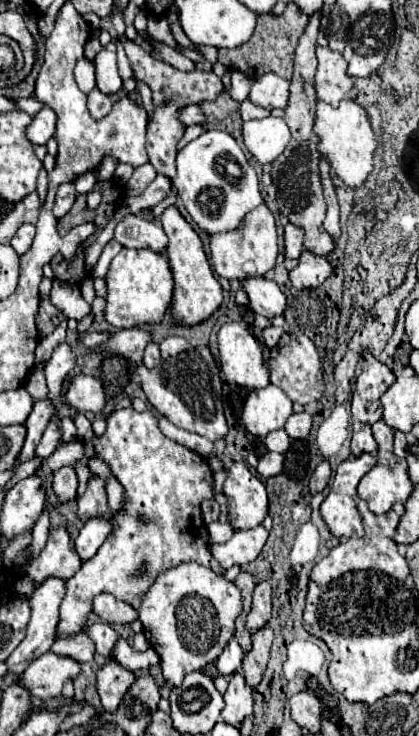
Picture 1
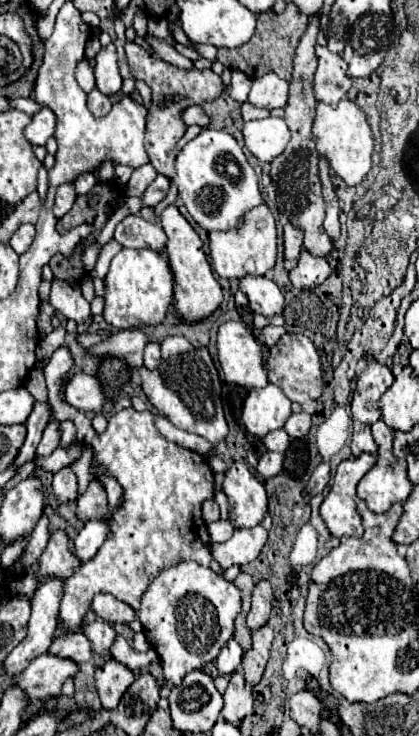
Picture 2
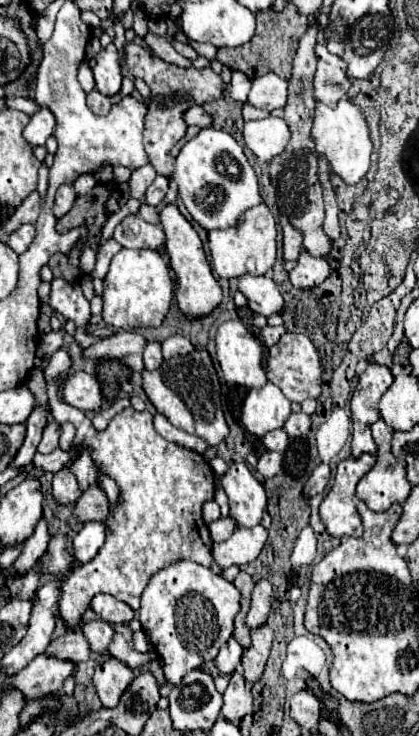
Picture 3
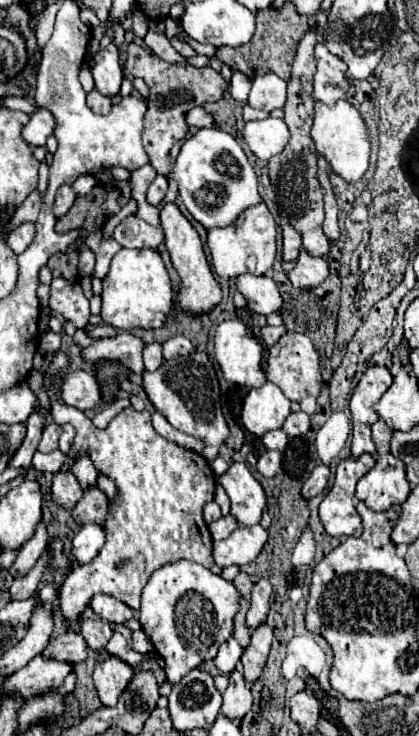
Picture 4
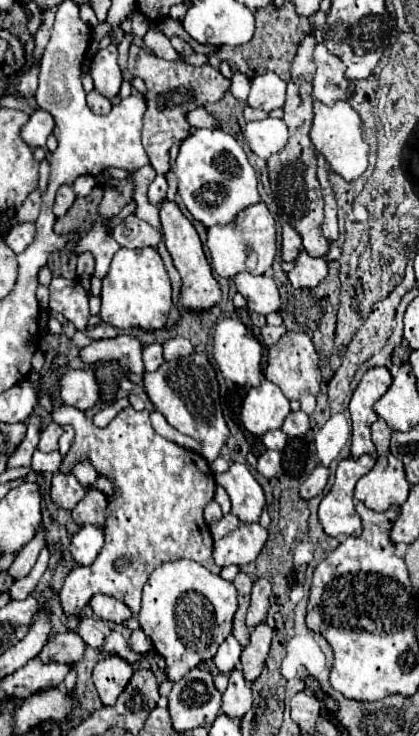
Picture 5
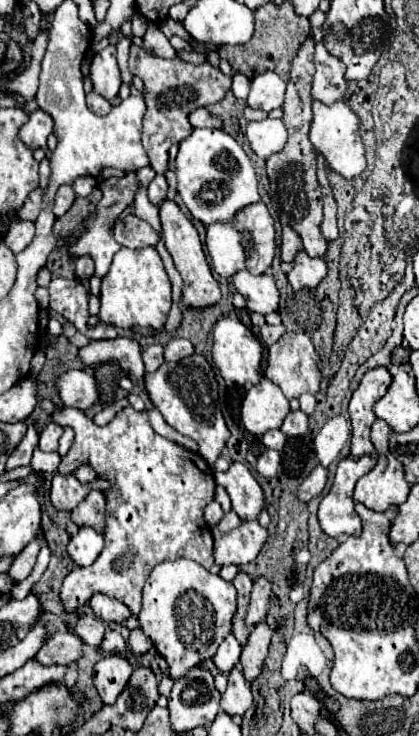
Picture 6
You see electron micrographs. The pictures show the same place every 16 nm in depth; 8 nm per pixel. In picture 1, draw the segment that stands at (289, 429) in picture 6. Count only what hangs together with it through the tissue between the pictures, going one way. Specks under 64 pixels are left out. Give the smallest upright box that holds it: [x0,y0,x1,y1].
[284,412,312,438]

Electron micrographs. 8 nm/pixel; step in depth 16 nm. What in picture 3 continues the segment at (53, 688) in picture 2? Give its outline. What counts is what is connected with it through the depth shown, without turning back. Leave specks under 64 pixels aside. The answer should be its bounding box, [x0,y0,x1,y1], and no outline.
[6,656,76,698]

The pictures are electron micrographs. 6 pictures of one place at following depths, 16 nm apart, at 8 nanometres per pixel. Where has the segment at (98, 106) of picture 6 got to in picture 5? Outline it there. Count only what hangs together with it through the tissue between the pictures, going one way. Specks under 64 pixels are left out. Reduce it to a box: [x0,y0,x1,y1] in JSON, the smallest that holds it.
[86,90,112,114]

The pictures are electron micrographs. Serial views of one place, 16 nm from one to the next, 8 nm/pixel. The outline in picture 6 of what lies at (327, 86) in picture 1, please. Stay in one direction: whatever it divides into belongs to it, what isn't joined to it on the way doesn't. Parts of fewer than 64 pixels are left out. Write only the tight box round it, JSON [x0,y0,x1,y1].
[312,42,346,106]

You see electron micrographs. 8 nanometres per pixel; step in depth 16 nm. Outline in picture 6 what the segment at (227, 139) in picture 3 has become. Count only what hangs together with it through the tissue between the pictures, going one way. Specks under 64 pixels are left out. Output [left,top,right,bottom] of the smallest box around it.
[176,128,260,224]

